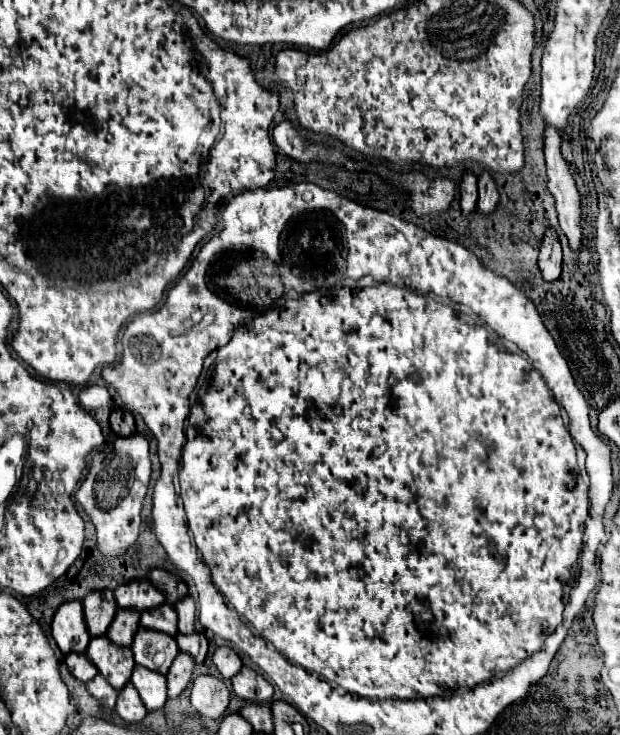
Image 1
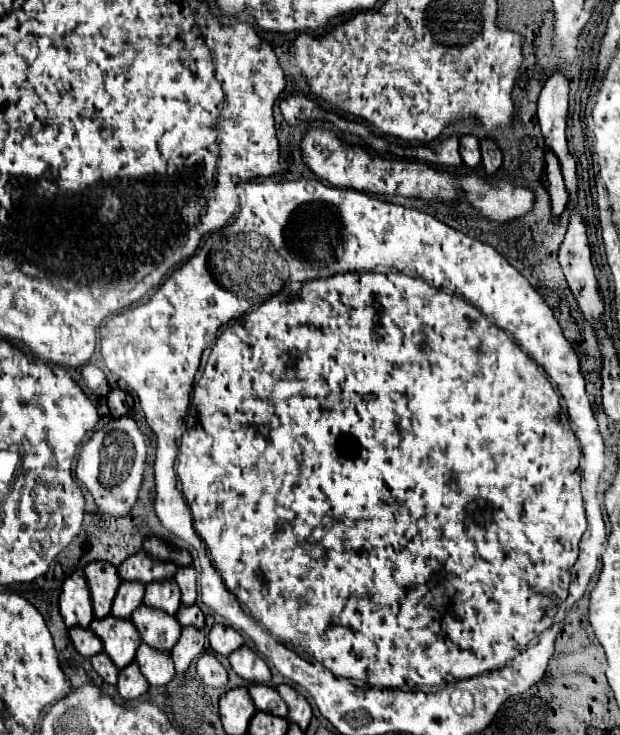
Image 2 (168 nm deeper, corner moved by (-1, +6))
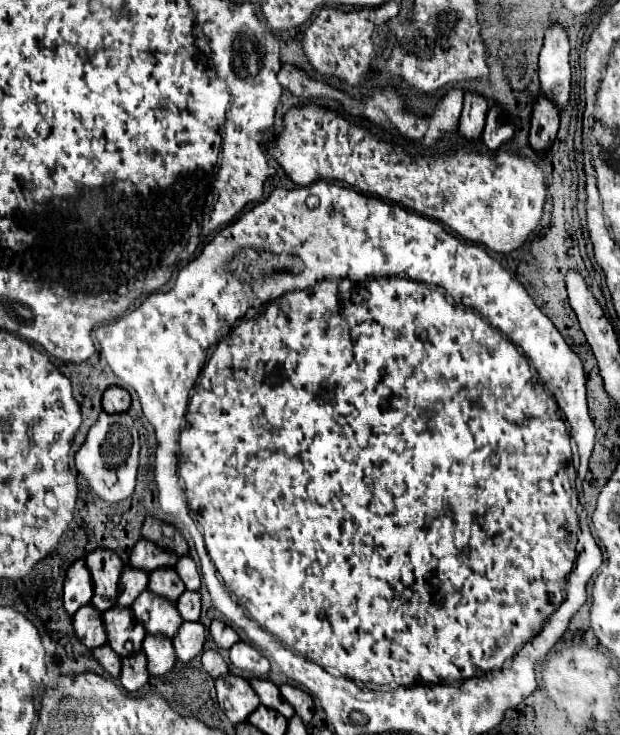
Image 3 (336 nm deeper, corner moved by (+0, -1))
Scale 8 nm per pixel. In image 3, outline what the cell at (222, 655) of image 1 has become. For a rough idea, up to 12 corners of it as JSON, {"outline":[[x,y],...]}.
{"outline":[[211,623],[209,635],[219,649],[231,649],[239,641],[229,625]]}

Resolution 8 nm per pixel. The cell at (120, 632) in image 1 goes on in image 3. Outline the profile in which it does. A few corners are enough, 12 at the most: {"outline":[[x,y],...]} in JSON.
{"outline":[[125,567],[117,607],[131,603],[147,589],[147,573]]}

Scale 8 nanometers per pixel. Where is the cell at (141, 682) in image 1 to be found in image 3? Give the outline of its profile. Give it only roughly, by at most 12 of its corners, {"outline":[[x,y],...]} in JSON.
{"outline":[[145,635],[147,671],[161,677],[175,665],[165,635]]}

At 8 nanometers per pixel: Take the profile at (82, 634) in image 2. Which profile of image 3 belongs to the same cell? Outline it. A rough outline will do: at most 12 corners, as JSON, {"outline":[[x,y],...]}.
{"outline":[[91,605],[73,615],[77,639],[89,649],[107,643],[101,613]]}

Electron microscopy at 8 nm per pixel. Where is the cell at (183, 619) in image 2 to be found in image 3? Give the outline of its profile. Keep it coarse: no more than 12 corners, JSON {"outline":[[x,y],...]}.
{"outline":[[185,591],[177,601],[183,621],[199,621],[199,593]]}

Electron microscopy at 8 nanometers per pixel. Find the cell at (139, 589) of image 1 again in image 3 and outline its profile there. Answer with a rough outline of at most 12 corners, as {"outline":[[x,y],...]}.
{"outline":[[145,539],[133,547],[129,567],[155,571],[175,567],[177,555]]}

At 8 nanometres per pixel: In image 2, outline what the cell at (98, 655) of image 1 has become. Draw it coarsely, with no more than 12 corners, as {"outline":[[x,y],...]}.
{"outline":[[94,618],[90,628],[118,668],[142,638],[130,618]]}

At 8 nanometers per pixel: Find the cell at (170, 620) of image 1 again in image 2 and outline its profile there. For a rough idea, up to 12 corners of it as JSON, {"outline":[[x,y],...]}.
{"outline":[[174,578],[146,584],[146,606],[176,614],[180,588]]}

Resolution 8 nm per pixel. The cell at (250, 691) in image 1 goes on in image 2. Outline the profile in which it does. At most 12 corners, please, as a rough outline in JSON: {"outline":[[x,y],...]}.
{"outline":[[248,646],[228,656],[234,672],[248,682],[268,684],[268,664]]}

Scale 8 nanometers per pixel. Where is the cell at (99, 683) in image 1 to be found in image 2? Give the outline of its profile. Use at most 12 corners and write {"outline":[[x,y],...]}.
{"outline":[[106,652],[94,654],[92,666],[108,684],[116,684],[118,668]]}

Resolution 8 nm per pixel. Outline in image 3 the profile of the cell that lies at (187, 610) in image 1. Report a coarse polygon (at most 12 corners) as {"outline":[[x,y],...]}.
{"outline":[[187,555],[175,565],[189,591],[199,591],[201,577],[195,561]]}

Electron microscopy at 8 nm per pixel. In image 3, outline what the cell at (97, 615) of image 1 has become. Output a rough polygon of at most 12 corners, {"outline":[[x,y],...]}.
{"outline":[[97,549],[85,557],[95,587],[91,605],[105,613],[117,601],[123,561]]}

